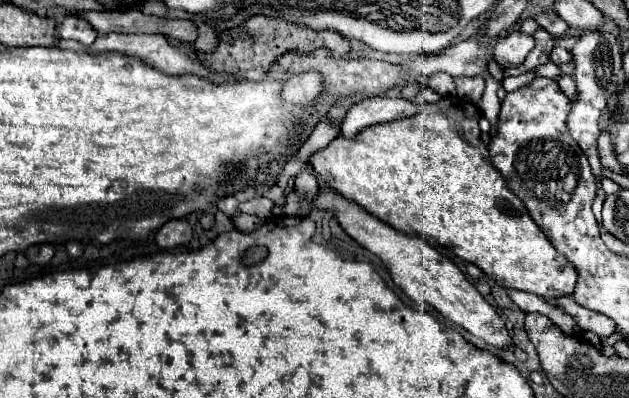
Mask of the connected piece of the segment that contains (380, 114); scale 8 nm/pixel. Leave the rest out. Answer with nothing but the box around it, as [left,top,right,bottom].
[340,97,420,137]

